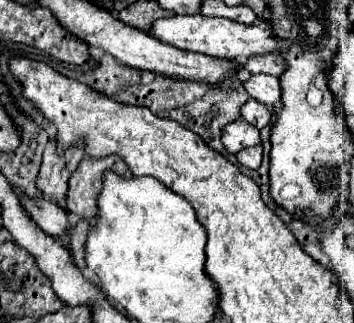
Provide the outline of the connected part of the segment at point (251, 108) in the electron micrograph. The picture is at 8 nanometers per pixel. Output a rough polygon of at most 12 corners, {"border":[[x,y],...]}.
{"border":[[252,100],[242,106],[244,120],[258,130],[270,122],[264,104]]}

